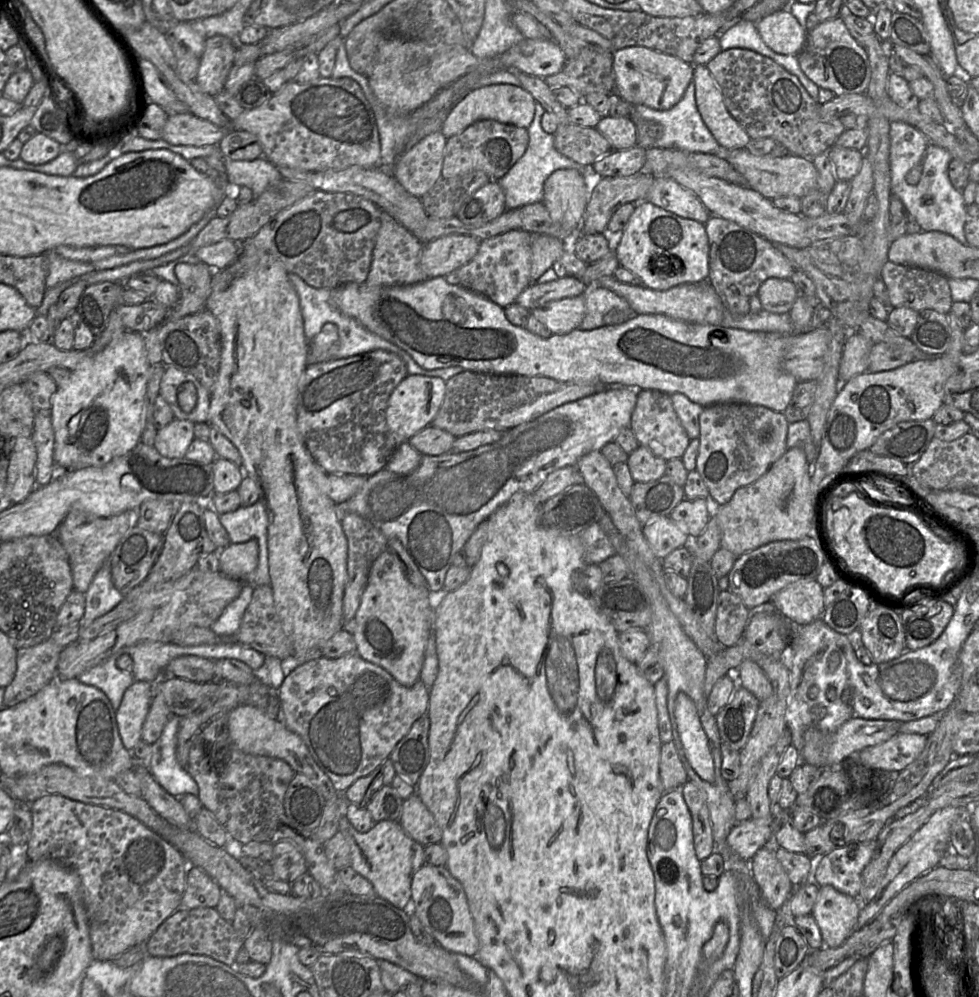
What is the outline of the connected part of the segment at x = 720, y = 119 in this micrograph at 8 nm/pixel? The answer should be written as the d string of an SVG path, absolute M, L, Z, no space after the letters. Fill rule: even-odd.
M695 65L693 82L701 118L718 144L726 150L746 148L751 138L728 111L722 91L706 65Z

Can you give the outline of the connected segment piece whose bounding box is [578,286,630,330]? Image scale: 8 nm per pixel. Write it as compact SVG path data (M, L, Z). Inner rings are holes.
M588 286L581 296L585 302L585 315L578 328L580 330L594 330L604 326L604 317L612 309L630 308L625 299L601 286Z

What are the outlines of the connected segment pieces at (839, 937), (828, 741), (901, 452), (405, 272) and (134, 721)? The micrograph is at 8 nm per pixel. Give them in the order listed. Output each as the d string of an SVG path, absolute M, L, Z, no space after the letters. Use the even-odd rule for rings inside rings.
M831 885L819 886L812 909L824 941L824 946L841 946L857 928L861 905L857 898L844 894Z
M853 716L833 733L825 733L816 727L811 727L804 733L801 763L821 769L847 764L850 757L863 749L881 744L897 734L900 724L898 721L867 720Z
M931 419L900 422L882 433L869 448L879 456L897 459L906 465L914 464L934 438L936 427Z
M382 211L370 270L364 282L369 286L395 286L412 285L426 280L428 277L421 266L422 246L394 217Z
M135 681L125 691L121 704L115 711L118 732L128 751L142 740L142 727L154 696L154 684Z

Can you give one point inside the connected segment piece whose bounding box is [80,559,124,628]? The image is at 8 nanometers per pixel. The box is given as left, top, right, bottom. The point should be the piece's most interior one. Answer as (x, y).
(101, 597)

